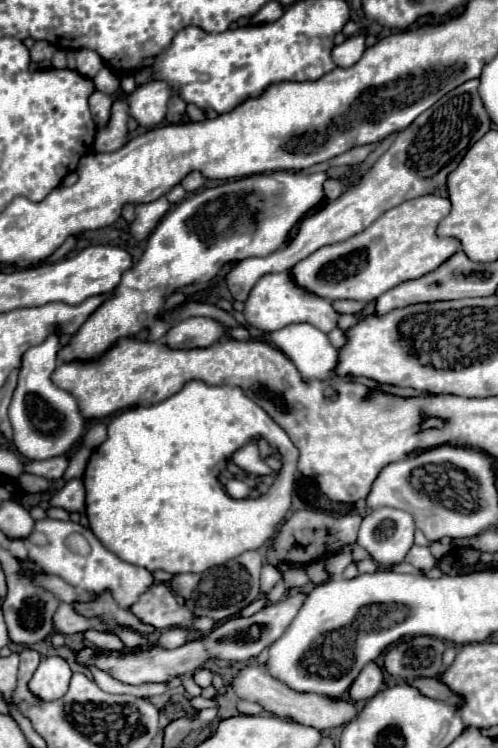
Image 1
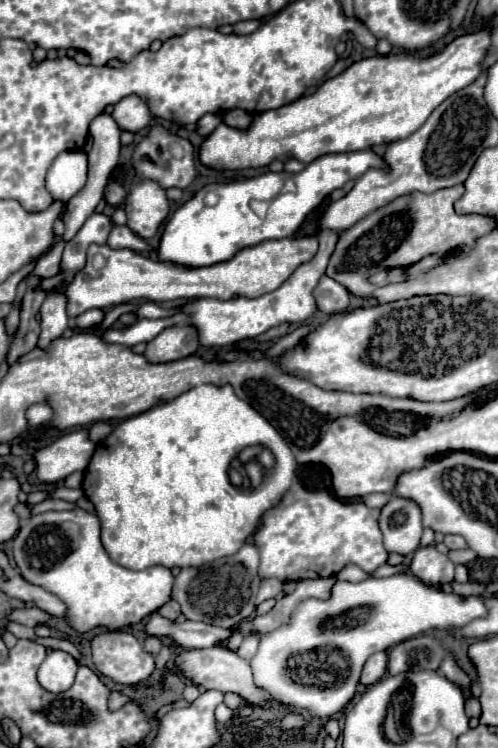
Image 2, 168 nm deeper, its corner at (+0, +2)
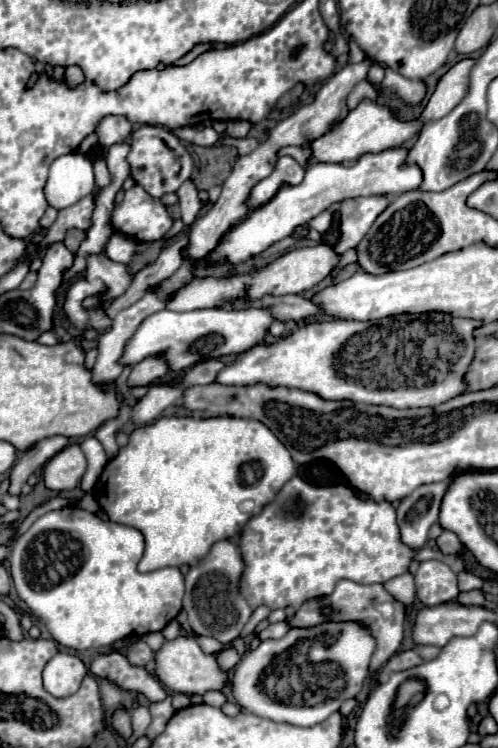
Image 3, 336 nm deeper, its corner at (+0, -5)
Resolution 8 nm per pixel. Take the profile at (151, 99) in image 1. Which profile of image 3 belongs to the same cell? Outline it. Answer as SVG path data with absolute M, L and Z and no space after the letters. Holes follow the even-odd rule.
M104 116L96 128L98 144L102 148L124 142L130 134L132 134L132 124L124 116Z

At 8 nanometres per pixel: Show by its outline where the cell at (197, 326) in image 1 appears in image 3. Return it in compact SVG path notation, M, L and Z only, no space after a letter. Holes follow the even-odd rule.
M150 356L146 360L142 360L140 364L136 364L126 380L128 388L136 388L136 386L148 386L156 380L160 380L164 374L168 372L168 366L164 360L160 360L158 356Z

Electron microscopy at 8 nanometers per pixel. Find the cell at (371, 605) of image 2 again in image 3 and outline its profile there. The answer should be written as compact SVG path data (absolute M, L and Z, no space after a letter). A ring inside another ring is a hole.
M326 622L314 628L292 628L284 638L264 640L258 648L250 650L234 668L230 690L236 704L258 718L310 728L324 722L332 712L340 710L346 698L358 694L368 676L368 664L374 648L374 638L358 622Z

